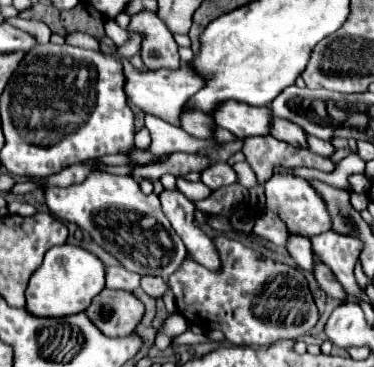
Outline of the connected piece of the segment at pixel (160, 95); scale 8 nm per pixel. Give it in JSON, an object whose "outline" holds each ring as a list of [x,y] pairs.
{"outline":[[[123,59],[123,69],[125,69],[125,95],[127,99],[139,107],[143,113],[151,113],[155,117],[167,119],[169,123],[173,123],[175,127],[180,128],[179,114],[181,113],[181,101],[185,103],[197,89],[203,87],[203,79],[197,77],[195,71],[191,71],[189,67],[179,67],[177,71],[169,71],[169,69],[155,69],[155,71],[139,71],[135,69],[129,60]]]}

